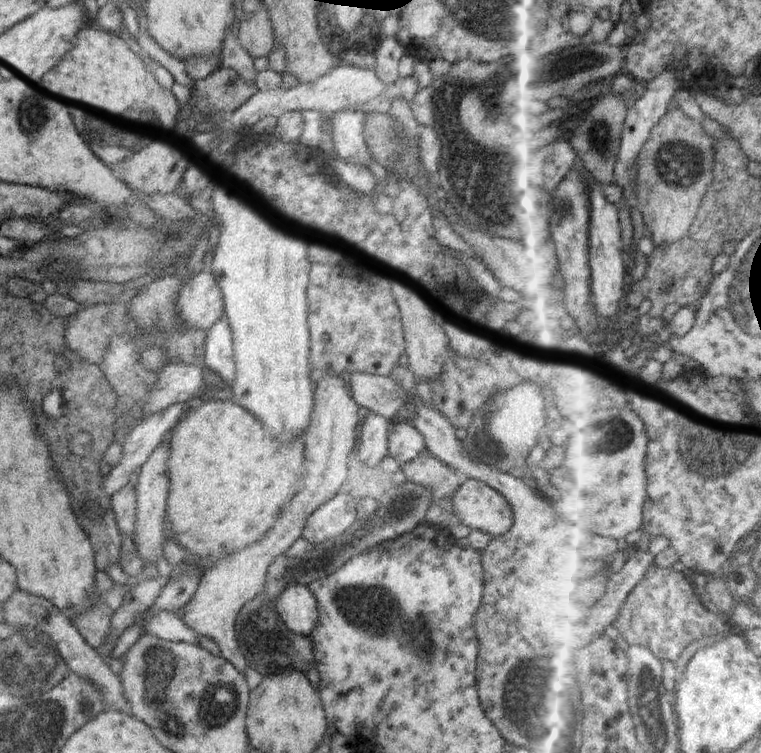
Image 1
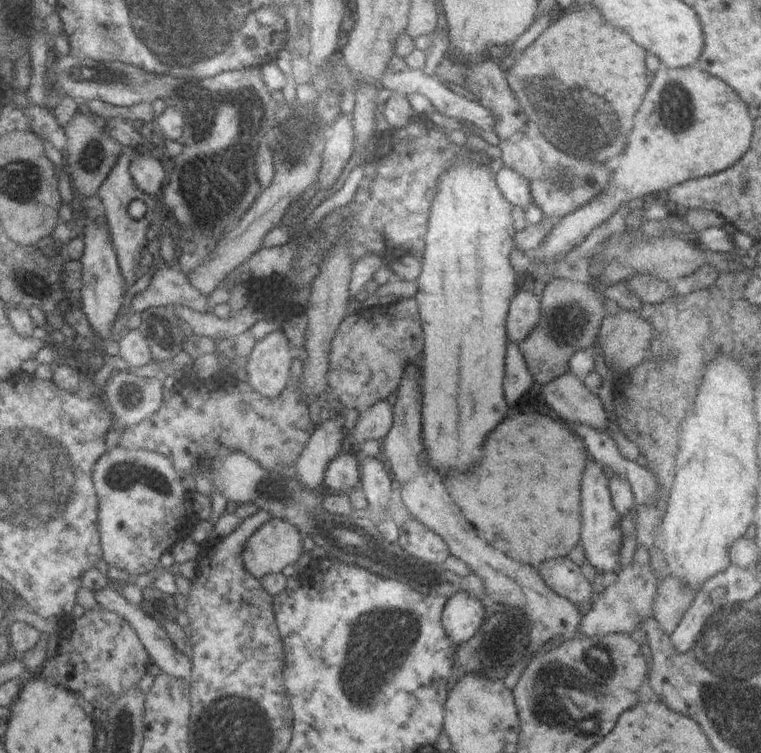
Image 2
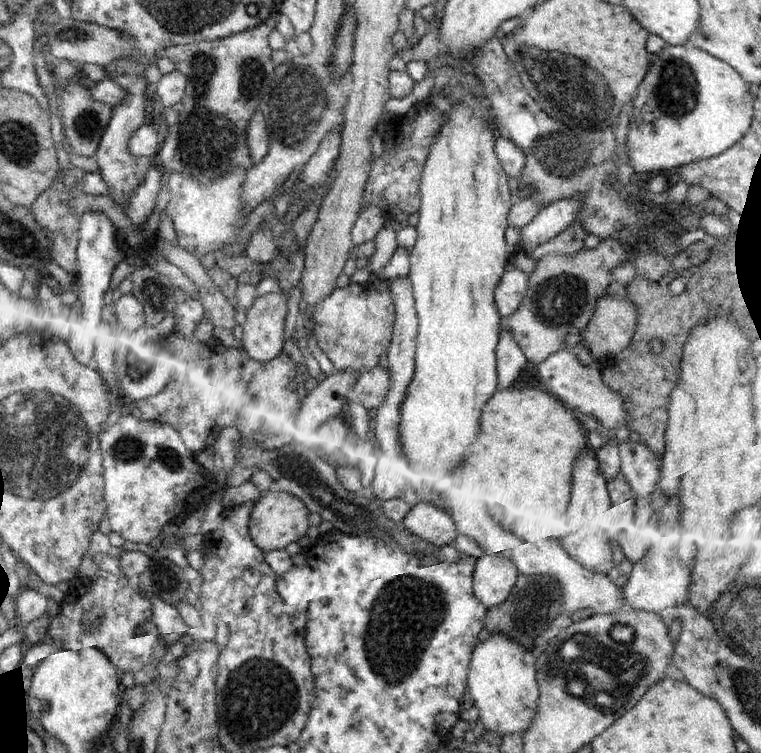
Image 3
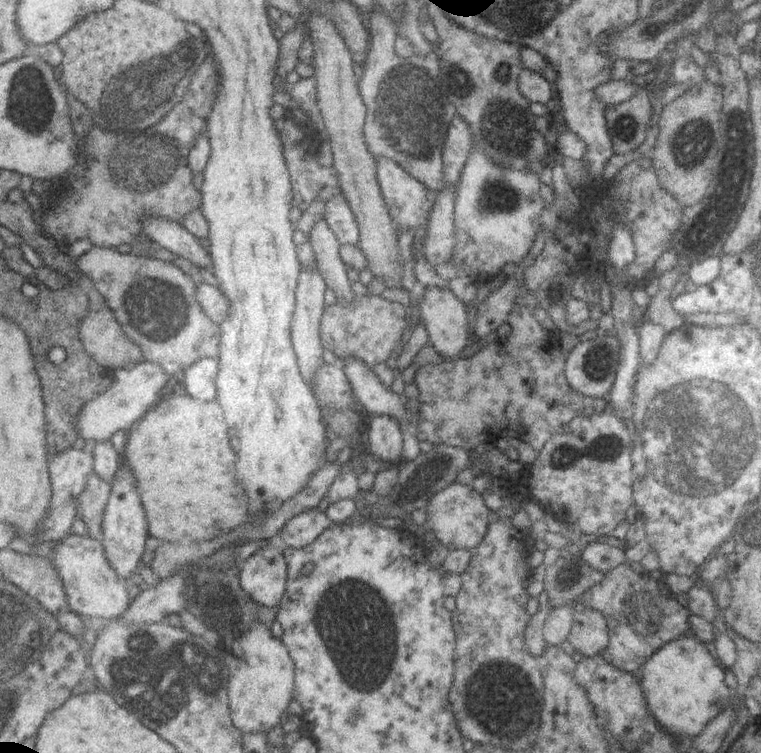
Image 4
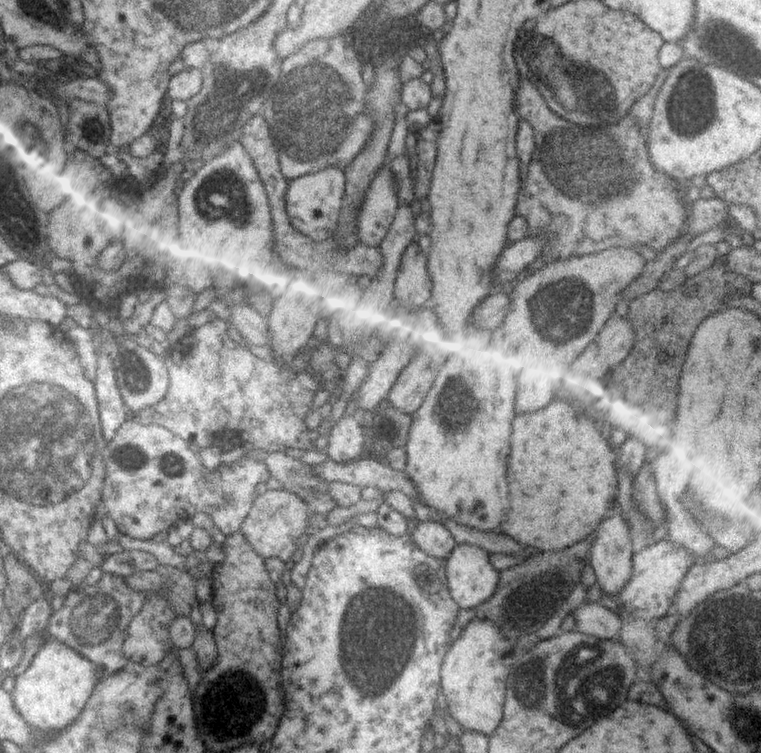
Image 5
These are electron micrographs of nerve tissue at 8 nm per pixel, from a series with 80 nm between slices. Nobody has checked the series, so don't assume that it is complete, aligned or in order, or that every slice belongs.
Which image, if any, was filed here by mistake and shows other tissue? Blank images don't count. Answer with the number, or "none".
none

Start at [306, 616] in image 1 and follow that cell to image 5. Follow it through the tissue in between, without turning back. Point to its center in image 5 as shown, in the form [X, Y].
[472, 579]

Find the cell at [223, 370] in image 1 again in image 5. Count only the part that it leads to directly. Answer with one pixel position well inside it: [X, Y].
[534, 392]

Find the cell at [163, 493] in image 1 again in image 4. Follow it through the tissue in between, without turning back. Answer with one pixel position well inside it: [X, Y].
[124, 532]

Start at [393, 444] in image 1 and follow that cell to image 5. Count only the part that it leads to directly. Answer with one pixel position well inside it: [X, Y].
[346, 443]

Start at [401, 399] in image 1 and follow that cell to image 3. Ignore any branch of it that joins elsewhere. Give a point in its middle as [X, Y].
[370, 389]

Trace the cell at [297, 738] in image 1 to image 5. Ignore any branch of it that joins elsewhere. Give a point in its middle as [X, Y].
[474, 675]

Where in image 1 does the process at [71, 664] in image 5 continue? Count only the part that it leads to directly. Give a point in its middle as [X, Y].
[721, 701]

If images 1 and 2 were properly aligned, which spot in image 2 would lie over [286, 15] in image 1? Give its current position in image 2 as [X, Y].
[390, 2]

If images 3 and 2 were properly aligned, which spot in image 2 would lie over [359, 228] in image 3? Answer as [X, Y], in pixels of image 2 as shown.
[364, 259]

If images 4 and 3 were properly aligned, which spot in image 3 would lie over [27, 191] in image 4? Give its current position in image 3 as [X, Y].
[683, 182]

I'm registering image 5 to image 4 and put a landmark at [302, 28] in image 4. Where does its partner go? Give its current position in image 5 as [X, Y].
[417, 27]

